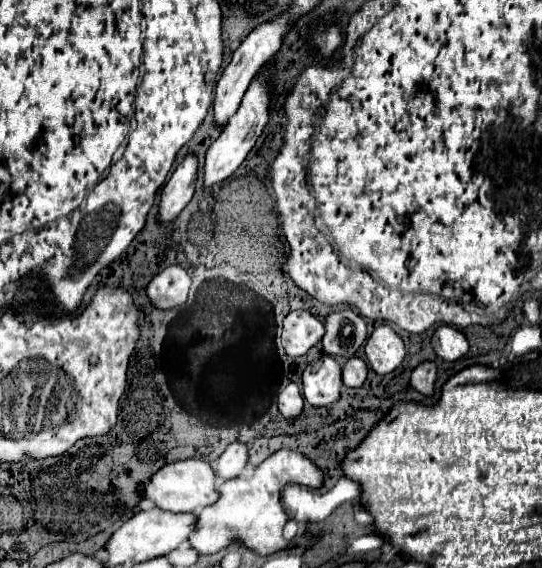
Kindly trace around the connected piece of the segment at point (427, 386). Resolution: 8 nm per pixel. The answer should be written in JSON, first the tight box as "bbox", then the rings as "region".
{"bbox":[411,361,437,397],"region":[[[425,361],[425,363],[421,363],[413,371],[413,375],[411,375],[411,387],[417,389],[419,393],[431,397],[435,393],[435,389],[433,389],[435,387],[435,379],[437,379],[437,367],[435,367],[435,363]]]}

